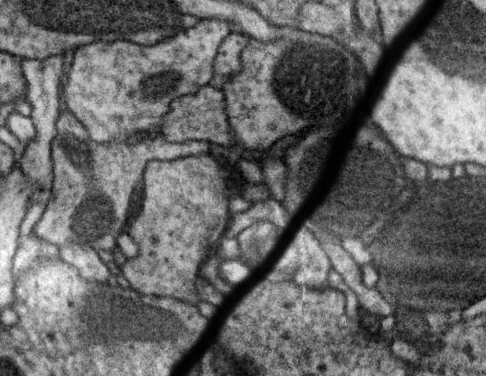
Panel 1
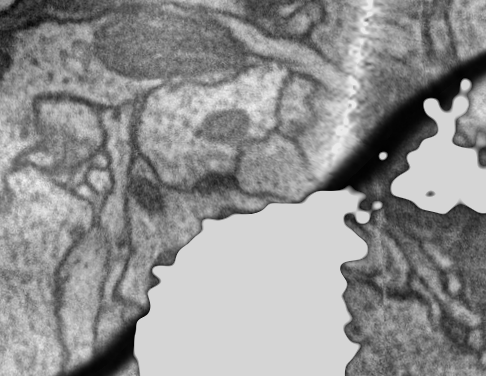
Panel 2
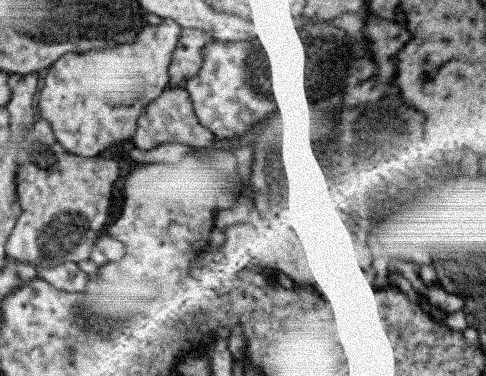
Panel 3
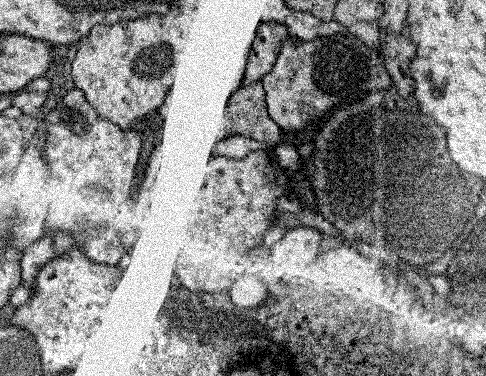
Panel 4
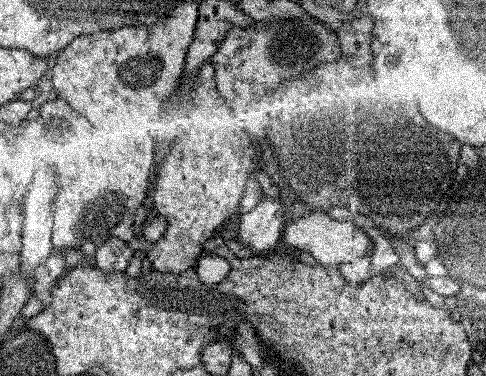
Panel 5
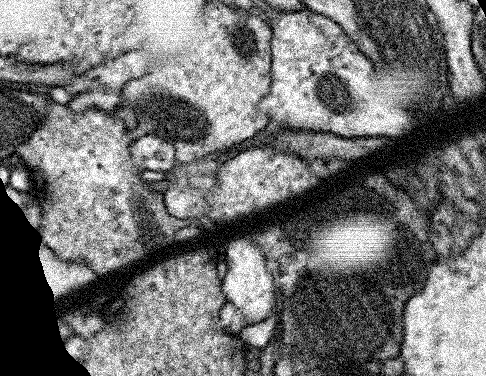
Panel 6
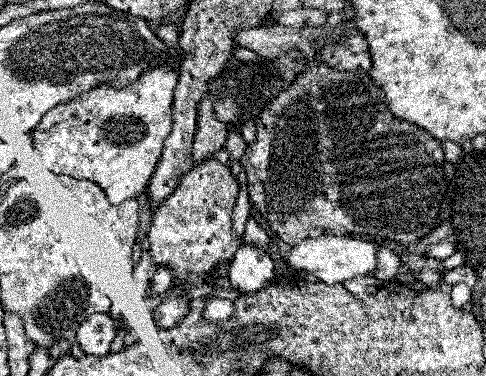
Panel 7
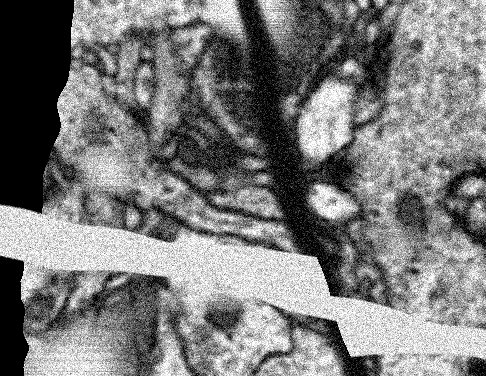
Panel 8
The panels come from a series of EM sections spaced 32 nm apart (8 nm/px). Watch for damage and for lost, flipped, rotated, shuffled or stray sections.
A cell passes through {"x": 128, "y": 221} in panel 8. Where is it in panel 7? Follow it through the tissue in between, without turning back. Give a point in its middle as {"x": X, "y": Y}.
{"x": 171, "y": 35}

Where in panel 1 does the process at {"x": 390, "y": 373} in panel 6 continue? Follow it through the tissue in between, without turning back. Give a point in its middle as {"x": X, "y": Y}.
{"x": 415, "y": 170}

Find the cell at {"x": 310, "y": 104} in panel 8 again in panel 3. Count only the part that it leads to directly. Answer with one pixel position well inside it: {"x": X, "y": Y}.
{"x": 285, "y": 251}

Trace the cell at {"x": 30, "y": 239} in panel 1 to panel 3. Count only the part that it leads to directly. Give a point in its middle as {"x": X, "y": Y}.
{"x": 15, "y": 271}

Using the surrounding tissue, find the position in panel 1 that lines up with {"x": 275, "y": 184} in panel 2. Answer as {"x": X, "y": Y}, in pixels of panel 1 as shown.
{"x": 197, "y": 129}

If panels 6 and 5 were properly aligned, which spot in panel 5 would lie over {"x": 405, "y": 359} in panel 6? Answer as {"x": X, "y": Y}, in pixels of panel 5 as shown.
{"x": 467, "y": 143}

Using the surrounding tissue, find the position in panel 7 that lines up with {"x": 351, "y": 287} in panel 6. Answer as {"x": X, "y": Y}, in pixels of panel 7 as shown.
{"x": 364, "y": 163}

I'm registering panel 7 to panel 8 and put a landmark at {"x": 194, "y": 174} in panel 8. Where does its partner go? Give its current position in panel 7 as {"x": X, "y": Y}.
{"x": 227, "y": 81}

